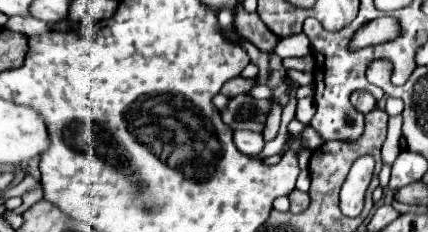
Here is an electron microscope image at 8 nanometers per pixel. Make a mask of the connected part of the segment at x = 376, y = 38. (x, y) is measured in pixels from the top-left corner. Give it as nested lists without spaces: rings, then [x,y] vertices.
[[[392,18],[372,20],[356,32],[352,42],[348,44],[348,50],[360,50],[360,48],[366,48],[370,44],[382,44],[386,40],[392,40],[396,36],[396,32],[398,32],[398,26]]]

